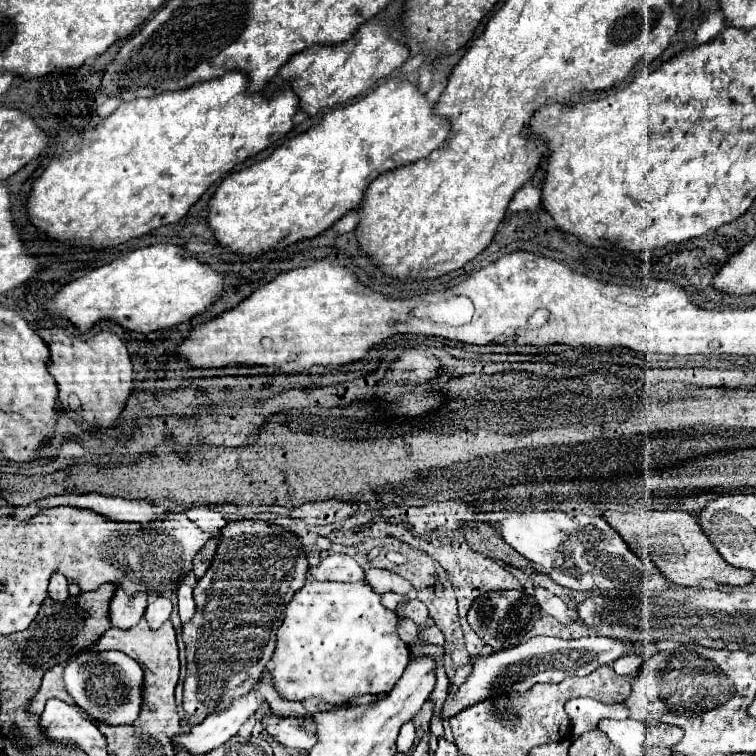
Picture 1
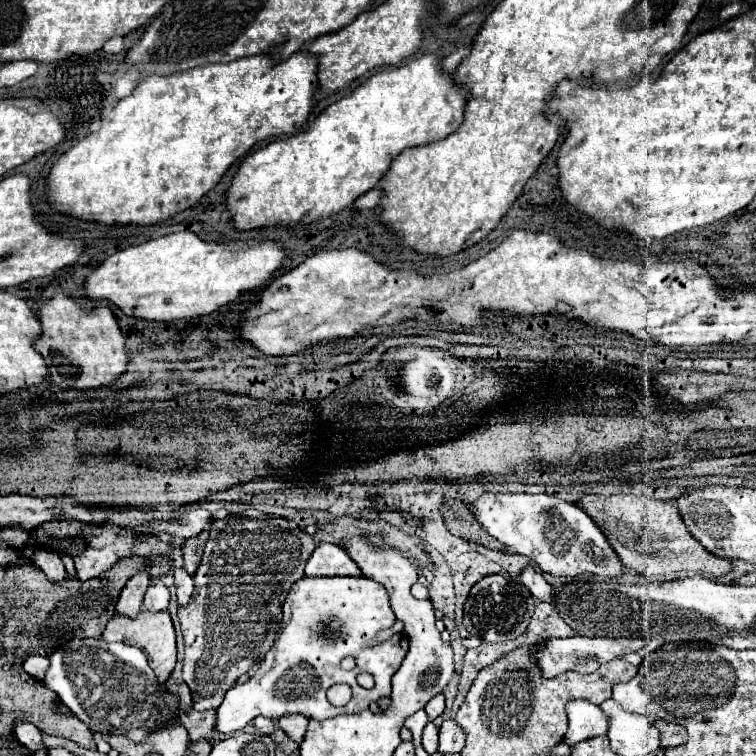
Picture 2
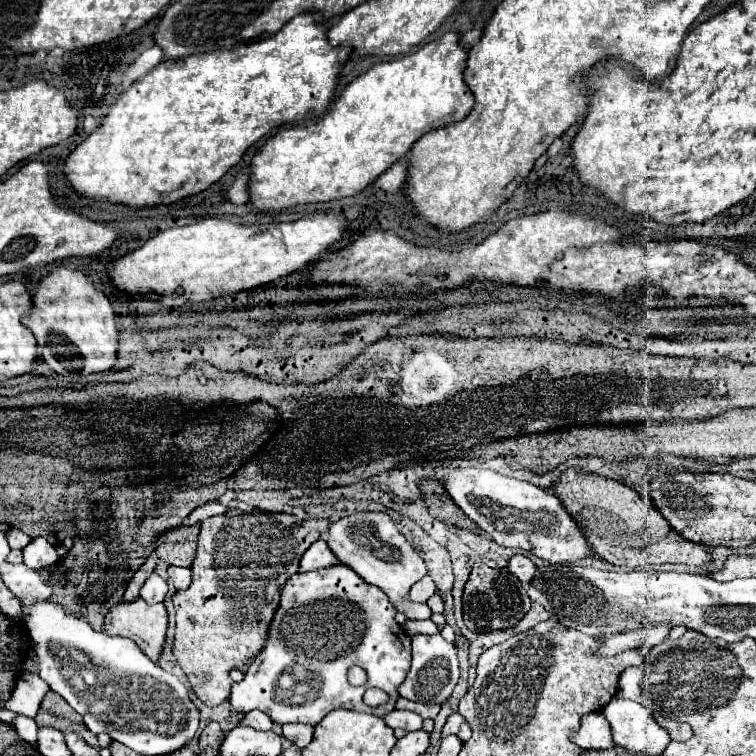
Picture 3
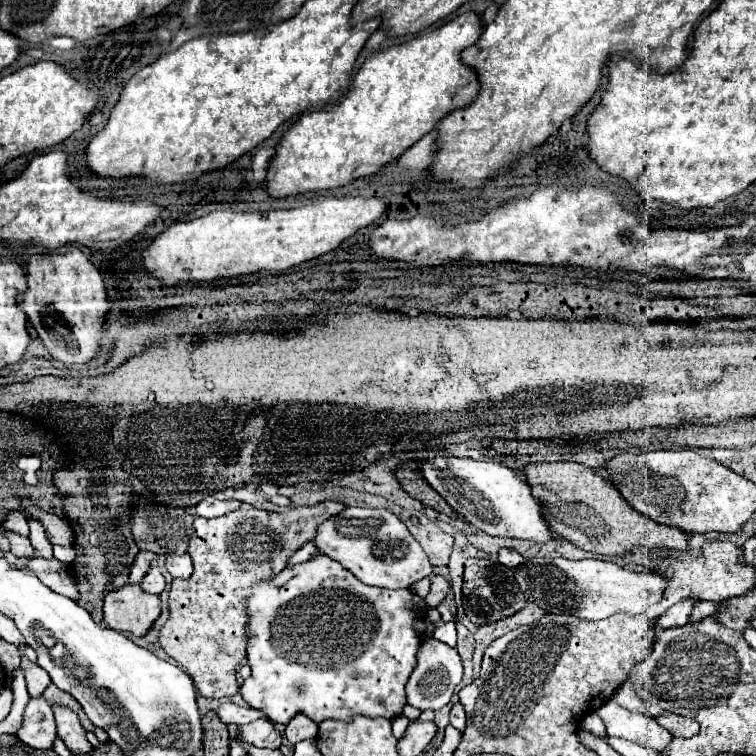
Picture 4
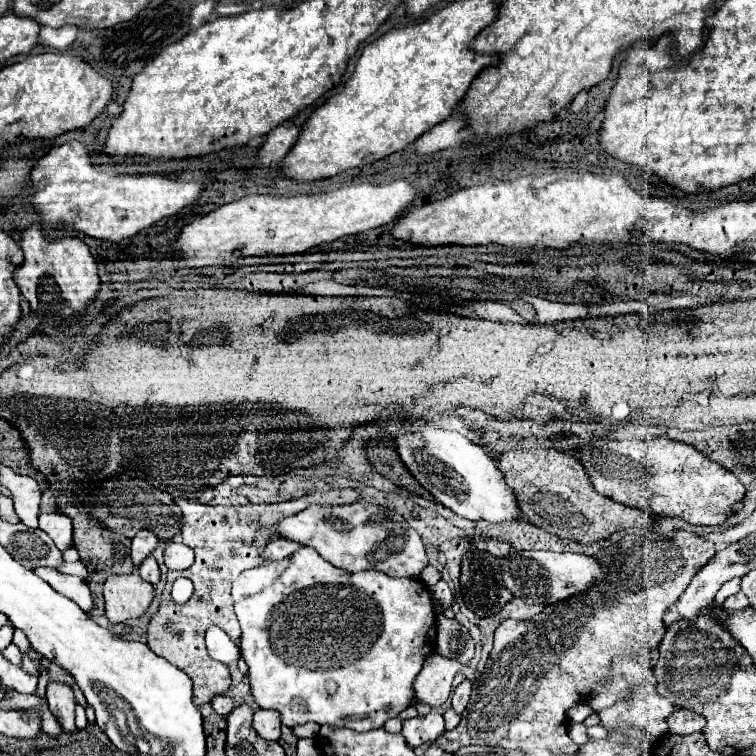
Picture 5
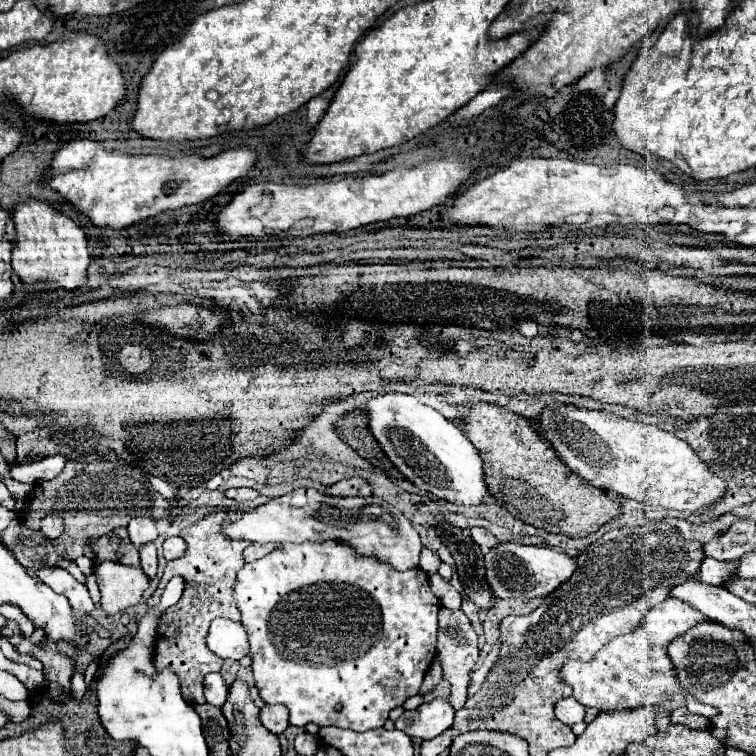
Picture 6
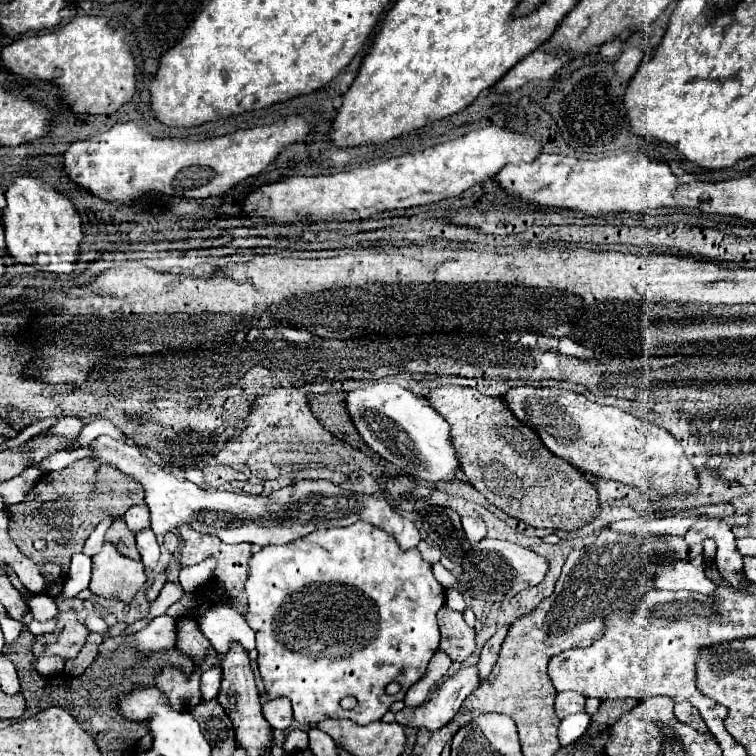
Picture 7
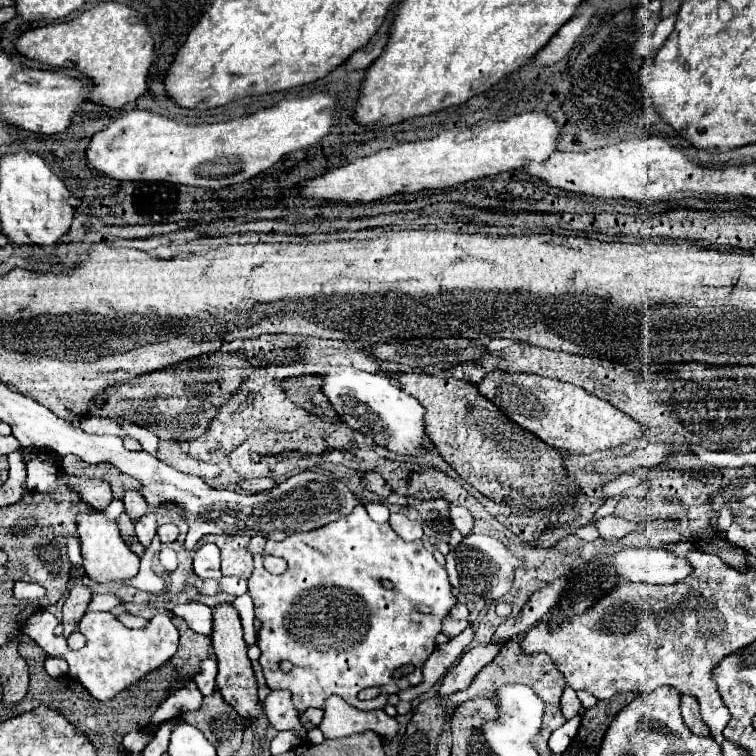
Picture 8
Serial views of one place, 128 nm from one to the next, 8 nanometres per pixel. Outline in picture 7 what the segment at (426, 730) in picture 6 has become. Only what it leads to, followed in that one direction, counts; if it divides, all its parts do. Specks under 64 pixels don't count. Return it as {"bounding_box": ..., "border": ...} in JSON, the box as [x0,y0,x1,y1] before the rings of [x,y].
{"bounding_box":[396,664,480,730],"border":[[[462,664],[462,668],[444,680],[420,708],[402,708],[396,714],[396,722],[402,726],[424,726],[428,730],[438,730],[454,718],[464,698],[472,694],[478,684],[480,676],[476,664]]]}

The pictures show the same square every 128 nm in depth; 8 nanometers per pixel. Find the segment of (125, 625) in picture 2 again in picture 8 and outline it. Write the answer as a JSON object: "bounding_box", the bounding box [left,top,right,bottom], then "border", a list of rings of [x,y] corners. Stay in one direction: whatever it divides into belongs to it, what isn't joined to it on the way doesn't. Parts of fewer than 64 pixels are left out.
{"bounding_box":[78,510,140,584],"border":[[[92,510],[92,512],[78,514],[78,536],[80,536],[80,544],[82,544],[84,570],[92,580],[102,584],[108,580],[128,580],[138,574],[140,558],[122,540],[122,534],[118,530],[118,522],[108,520],[104,510]]]}

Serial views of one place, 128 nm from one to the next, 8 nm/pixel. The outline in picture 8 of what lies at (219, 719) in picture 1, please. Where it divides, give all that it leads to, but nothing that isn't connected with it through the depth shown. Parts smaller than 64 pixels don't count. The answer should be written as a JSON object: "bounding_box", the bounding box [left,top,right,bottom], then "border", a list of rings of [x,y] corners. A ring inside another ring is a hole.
{"bounding_box":[248,504,456,712],"border":[[[358,504],[348,516],[340,516],[340,520],[334,520],[332,524],[326,524],[324,528],[316,528],[316,530],[310,530],[310,532],[296,532],[280,542],[276,540],[266,540],[266,546],[264,546],[264,552],[262,554],[256,554],[254,556],[254,570],[252,570],[252,576],[248,578],[248,594],[252,596],[254,600],[254,608],[256,608],[256,618],[262,622],[262,630],[258,634],[258,646],[262,650],[262,656],[260,656],[260,666],[262,666],[262,672],[264,672],[264,678],[268,682],[268,686],[274,690],[274,688],[286,688],[292,692],[292,702],[296,706],[298,712],[304,712],[306,708],[322,708],[324,700],[332,694],[338,694],[342,696],[350,706],[354,708],[360,708],[360,710],[376,710],[376,708],[384,708],[386,706],[386,698],[406,686],[416,686],[422,682],[422,666],[424,662],[428,660],[428,656],[436,650],[436,634],[440,632],[442,628],[442,620],[444,616],[448,616],[450,608],[456,604],[456,596],[452,592],[452,584],[448,580],[448,574],[444,570],[444,566],[440,566],[436,562],[436,558],[424,548],[424,542],[422,540],[416,540],[416,542],[404,542],[392,528],[390,524],[376,524],[364,504]],[[264,556],[282,556],[286,562],[288,562],[288,570],[280,576],[274,576],[270,574],[266,568],[264,568]],[[386,578],[392,582],[392,588],[382,588],[380,586],[380,580]],[[282,660],[290,660],[294,664],[294,668],[284,674],[280,672],[278,668],[278,662]],[[412,664],[414,666],[414,672],[402,676],[402,678],[394,678],[394,672],[402,666],[408,666]],[[366,688],[376,688],[374,696],[372,698],[364,698],[364,692]]]}

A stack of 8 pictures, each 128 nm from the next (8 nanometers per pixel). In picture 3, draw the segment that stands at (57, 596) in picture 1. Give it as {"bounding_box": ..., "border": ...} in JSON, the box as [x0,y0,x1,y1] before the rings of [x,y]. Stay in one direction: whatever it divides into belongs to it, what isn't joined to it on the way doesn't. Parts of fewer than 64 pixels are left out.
{"bounding_box":[24,538,56,568],"border":[[[32,538],[32,542],[24,548],[24,564],[28,568],[44,568],[56,560],[56,550],[46,538]]]}

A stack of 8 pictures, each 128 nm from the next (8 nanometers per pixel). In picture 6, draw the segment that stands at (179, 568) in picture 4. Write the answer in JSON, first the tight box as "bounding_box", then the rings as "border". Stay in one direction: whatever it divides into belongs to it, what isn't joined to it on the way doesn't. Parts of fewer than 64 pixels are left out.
{"bounding_box":[162,536,186,560],"border":[[[170,536],[170,538],[166,538],[166,540],[164,540],[164,546],[162,546],[162,550],[164,550],[164,556],[166,556],[166,560],[174,560],[176,556],[184,554],[184,550],[186,550],[186,544],[184,544],[184,540],[182,540],[180,536]]]}

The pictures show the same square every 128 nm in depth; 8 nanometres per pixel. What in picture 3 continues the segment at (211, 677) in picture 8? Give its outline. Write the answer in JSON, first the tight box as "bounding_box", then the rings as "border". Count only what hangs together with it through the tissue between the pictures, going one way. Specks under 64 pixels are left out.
{"bounding_box":[240,710,272,730],"border":[[[252,710],[252,712],[244,714],[240,724],[242,726],[254,726],[256,730],[270,730],[272,728],[272,720],[268,718],[266,712],[260,712],[260,710]]]}

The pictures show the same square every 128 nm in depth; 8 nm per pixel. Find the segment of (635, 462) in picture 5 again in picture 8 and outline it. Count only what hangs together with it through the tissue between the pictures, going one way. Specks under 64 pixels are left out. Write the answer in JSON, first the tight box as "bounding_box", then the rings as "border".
{"bounding_box":[478,370,644,454],"border":[[[490,370],[478,384],[478,392],[492,400],[500,412],[504,412],[518,426],[536,434],[548,446],[562,448],[568,452],[592,454],[598,450],[606,450],[618,444],[628,442],[630,438],[644,436],[644,428],[634,422],[630,416],[614,408],[610,402],[600,400],[598,396],[586,392],[580,386],[536,376],[536,374],[520,374],[506,370]]]}

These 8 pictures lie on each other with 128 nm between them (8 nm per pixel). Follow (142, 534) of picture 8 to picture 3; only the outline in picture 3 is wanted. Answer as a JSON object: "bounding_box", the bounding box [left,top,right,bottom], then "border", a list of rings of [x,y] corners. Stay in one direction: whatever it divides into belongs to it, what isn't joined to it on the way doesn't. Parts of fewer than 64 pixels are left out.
{"bounding_box":[140,572,168,604],"border":[[[154,572],[154,574],[144,582],[142,592],[140,592],[140,598],[144,598],[148,604],[156,604],[156,602],[162,602],[162,600],[164,600],[166,592],[168,592],[166,580]]]}

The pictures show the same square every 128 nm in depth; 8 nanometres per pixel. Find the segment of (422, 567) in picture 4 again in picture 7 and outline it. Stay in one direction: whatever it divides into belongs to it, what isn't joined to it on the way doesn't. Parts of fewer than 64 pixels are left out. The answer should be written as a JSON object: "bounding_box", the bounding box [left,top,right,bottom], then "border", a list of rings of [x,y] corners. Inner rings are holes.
{"bounding_box":[88,436,420,548],"border":[[[100,436],[88,444],[90,458],[98,464],[110,464],[120,472],[132,476],[136,482],[142,484],[146,492],[146,504],[150,508],[150,520],[154,534],[164,534],[180,524],[190,524],[200,534],[214,534],[222,542],[250,542],[250,544],[288,544],[296,538],[302,538],[318,528],[330,526],[348,526],[354,524],[358,518],[366,520],[386,532],[390,532],[400,548],[414,548],[420,542],[420,530],[414,522],[400,516],[384,496],[374,494],[358,494],[344,490],[328,480],[298,480],[290,486],[284,486],[270,496],[252,496],[252,494],[238,494],[238,492],[224,492],[224,490],[204,490],[190,480],[180,480],[172,472],[156,466],[144,452],[136,446],[116,442],[110,436]],[[286,510],[286,520],[280,522],[278,512]]]}

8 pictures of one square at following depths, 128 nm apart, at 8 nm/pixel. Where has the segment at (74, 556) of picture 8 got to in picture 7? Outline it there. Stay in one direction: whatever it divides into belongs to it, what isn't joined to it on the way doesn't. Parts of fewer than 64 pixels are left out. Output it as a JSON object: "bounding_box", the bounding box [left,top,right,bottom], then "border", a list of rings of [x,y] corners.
{"bounding_box":[60,554,90,598],"border":[[[84,554],[72,556],[70,574],[68,574],[66,582],[64,582],[64,590],[62,590],[60,598],[76,596],[84,588],[88,588],[88,582],[90,582],[90,558],[84,556]]]}

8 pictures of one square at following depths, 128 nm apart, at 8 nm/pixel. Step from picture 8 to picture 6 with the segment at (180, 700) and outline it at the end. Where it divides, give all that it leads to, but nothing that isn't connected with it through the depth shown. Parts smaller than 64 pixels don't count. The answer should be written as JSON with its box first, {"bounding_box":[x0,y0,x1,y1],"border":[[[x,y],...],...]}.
{"bounding_box":[146,514,248,706],"border":[[[210,514],[186,528],[180,530],[180,536],[186,542],[186,554],[182,558],[176,558],[166,564],[164,576],[156,588],[156,592],[146,600],[148,606],[156,606],[160,600],[160,594],[170,578],[182,576],[186,580],[186,590],[178,604],[168,608],[168,612],[162,614],[158,622],[158,638],[156,638],[156,656],[154,666],[156,670],[172,670],[182,686],[184,700],[192,706],[204,704],[204,692],[202,692],[202,680],[208,672],[218,672],[222,666],[220,656],[216,656],[206,646],[208,626],[214,618],[224,616],[230,620],[240,620],[240,610],[236,608],[234,600],[234,580],[238,570],[244,566],[242,552],[248,546],[244,540],[228,540],[220,532],[220,522],[224,520],[224,514]]]}

